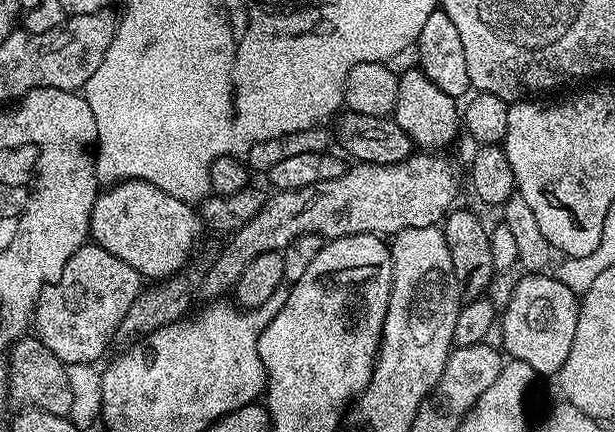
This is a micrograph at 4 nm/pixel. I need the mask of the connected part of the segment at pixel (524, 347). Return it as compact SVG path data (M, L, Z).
M529 272L517 282L513 295L509 298L505 310L499 314L499 334L501 330L501 342L504 353L510 359L531 364L534 375L549 374L556 376L563 368L563 360L567 360L567 352L571 352L571 344L575 340L575 324L577 323L578 295L567 288L556 276L550 276L545 272Z

